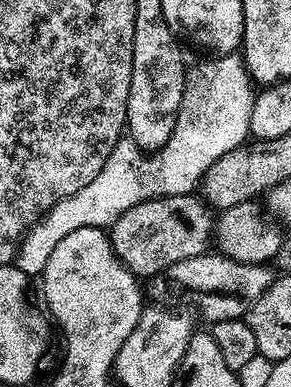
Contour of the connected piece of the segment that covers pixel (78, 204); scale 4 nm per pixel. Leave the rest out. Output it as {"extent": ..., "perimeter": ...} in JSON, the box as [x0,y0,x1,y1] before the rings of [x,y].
{"extent":[16,53,255,276],"perimeter":[[[238,53],[219,55],[211,58],[210,61],[211,63],[198,63],[195,67],[191,66],[187,70],[184,93],[178,110],[178,120],[174,122],[174,128],[165,145],[153,153],[145,155],[143,149],[133,139],[129,137],[119,139],[118,144],[112,149],[112,153],[108,153],[108,161],[104,161],[104,169],[100,169],[100,173],[96,173],[96,177],[92,177],[92,181],[88,181],[88,185],[84,185],[84,189],[80,189],[78,193],[74,193],[70,197],[64,197],[55,207],[50,208],[26,232],[26,237],[22,240],[16,256],[16,266],[23,276],[41,276],[42,270],[48,265],[48,257],[52,257],[52,249],[56,249],[56,244],[76,229],[85,227],[109,229],[122,214],[138,203],[144,203],[147,200],[153,201],[159,197],[189,195],[197,192],[204,173],[208,173],[208,169],[216,161],[220,161],[220,157],[224,157],[224,153],[243,146],[247,142],[250,135],[250,114],[255,92],[250,91],[252,83],[247,76],[242,56]]]}

